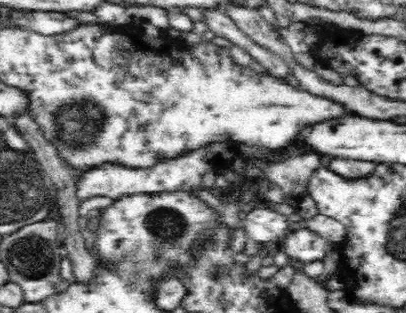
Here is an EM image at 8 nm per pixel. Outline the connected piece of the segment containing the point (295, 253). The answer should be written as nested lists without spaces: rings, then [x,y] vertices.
[[[306,227],[290,230],[285,236],[283,247],[287,256],[292,258],[296,265],[301,266],[316,259],[324,260],[328,250],[332,249],[332,244]]]

